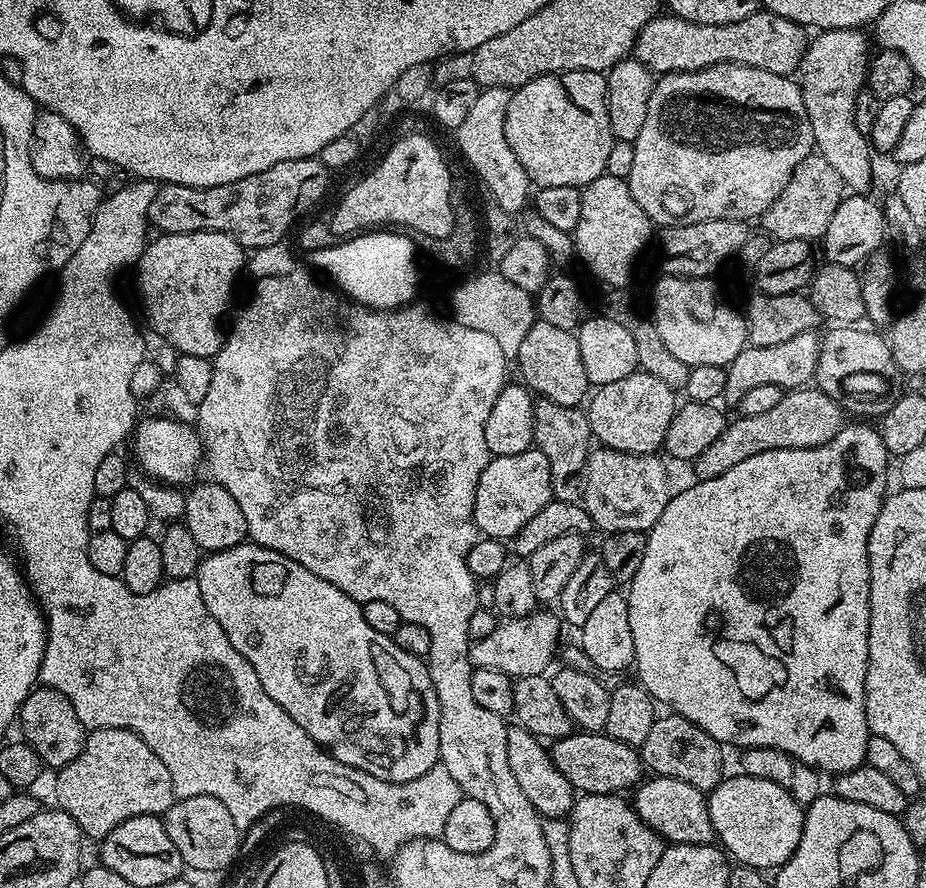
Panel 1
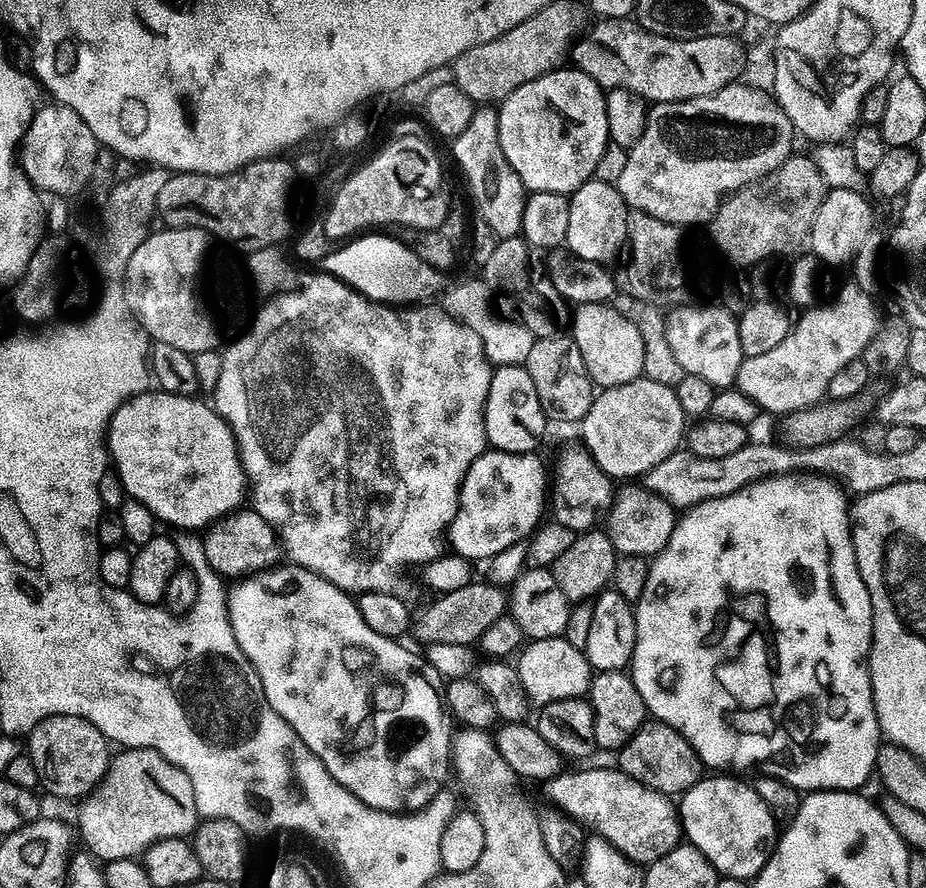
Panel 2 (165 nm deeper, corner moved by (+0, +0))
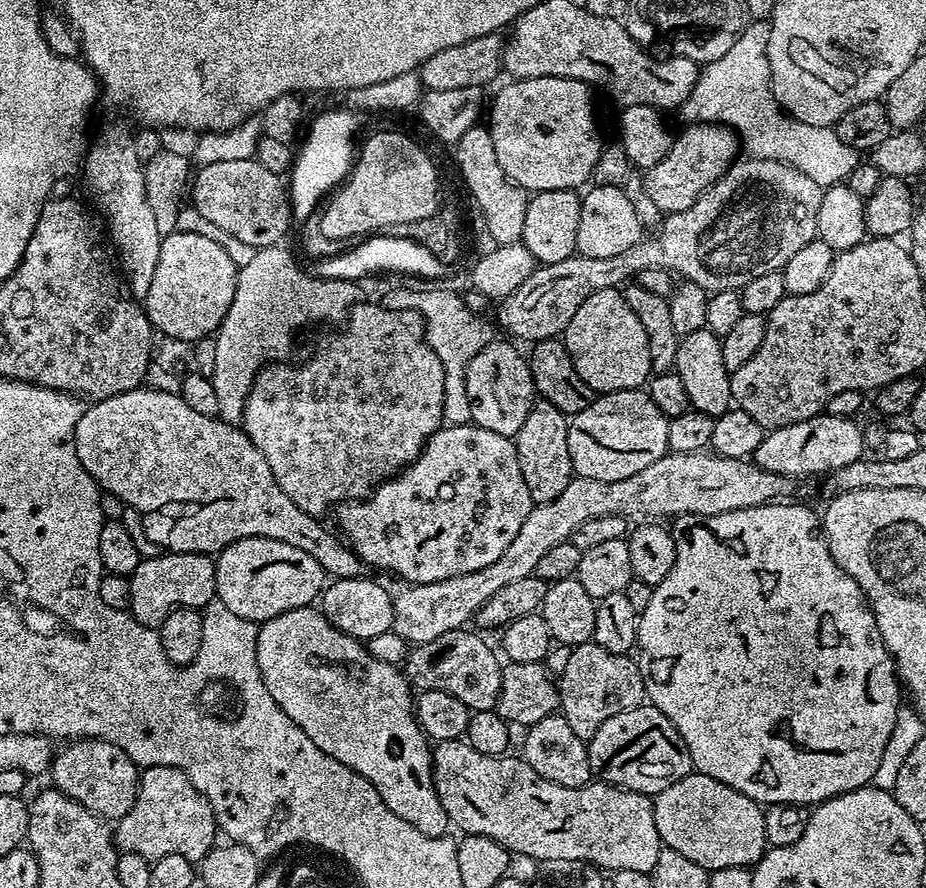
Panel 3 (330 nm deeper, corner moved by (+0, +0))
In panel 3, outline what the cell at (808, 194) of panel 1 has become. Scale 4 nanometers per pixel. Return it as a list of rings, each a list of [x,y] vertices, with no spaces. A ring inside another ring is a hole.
[[[737,159],[692,206],[686,210],[667,213],[659,227],[653,231],[657,232],[653,236],[645,235],[634,246],[630,246],[630,250],[622,250],[622,254],[614,254],[610,258],[590,258],[577,254],[562,258],[562,262],[539,265],[530,274],[530,278],[526,278],[526,282],[514,290],[514,294],[505,296],[495,305],[495,323],[500,323],[510,335],[517,336],[512,337],[517,341],[551,340],[564,333],[570,318],[574,318],[574,310],[578,310],[578,306],[582,306],[590,294],[598,294],[598,290],[607,288],[619,289],[646,268],[665,267],[677,277],[702,286],[708,294],[731,288],[738,290],[750,282],[750,278],[758,278],[758,274],[781,271],[784,264],[790,262],[798,250],[802,250],[802,246],[817,239],[818,206],[822,206],[824,189],[818,182],[814,182],[814,178],[802,174],[802,170],[789,164],[777,160],[747,159]]]

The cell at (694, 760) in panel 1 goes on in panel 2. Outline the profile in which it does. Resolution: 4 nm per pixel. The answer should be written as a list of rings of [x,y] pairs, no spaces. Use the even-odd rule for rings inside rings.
[[[645,722],[619,749],[618,756],[621,772],[669,798],[679,797],[702,779],[702,765],[690,742],[678,730],[659,722]]]

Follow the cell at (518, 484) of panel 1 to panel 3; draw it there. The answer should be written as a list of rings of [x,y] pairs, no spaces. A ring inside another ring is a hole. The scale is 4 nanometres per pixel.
[[[469,422],[442,426],[424,443],[419,458],[408,465],[403,472],[379,484],[363,500],[350,500],[339,505],[335,509],[334,515],[336,515],[337,522],[340,523],[341,530],[339,529],[339,531],[348,547],[356,551],[358,558],[369,569],[381,568],[384,572],[393,572],[394,575],[401,576],[408,584],[429,584],[430,582],[442,582],[446,578],[454,578],[462,574],[470,574],[474,570],[482,570],[482,566],[490,566],[490,562],[498,562],[498,558],[502,558],[506,546],[510,546],[510,542],[514,542],[518,530],[522,530],[522,522],[526,522],[533,506],[530,490],[526,490],[526,478],[522,478],[522,466],[518,466],[515,443],[502,434],[494,434],[494,430],[479,428],[478,425]]]

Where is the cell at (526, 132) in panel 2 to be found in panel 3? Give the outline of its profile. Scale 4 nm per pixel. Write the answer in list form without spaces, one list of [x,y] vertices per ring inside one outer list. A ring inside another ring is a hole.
[[[547,76],[546,78],[526,78],[525,80],[513,79],[512,84],[508,84],[496,96],[496,101],[491,101],[490,112],[492,108],[492,140],[490,139],[490,147],[494,157],[494,163],[503,172],[513,184],[517,184],[519,188],[527,190],[529,193],[545,192],[546,190],[580,190],[585,187],[592,179],[592,171],[594,170],[594,162],[598,162],[598,154],[602,147],[602,139],[596,133],[596,116],[592,113],[592,92],[593,89],[587,84],[583,84],[581,80],[574,78],[566,78],[565,76]]]

